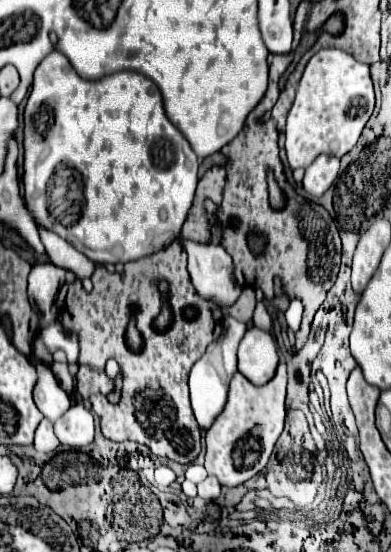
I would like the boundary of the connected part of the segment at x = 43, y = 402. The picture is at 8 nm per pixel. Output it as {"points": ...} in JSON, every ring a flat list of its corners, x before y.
{"points":[[38,363,36,371,38,371,38,383,34,387,36,407,42,411,42,415,48,421,54,423,58,417,62,417,70,409,70,397,60,387,50,367,46,367,44,363]]}

